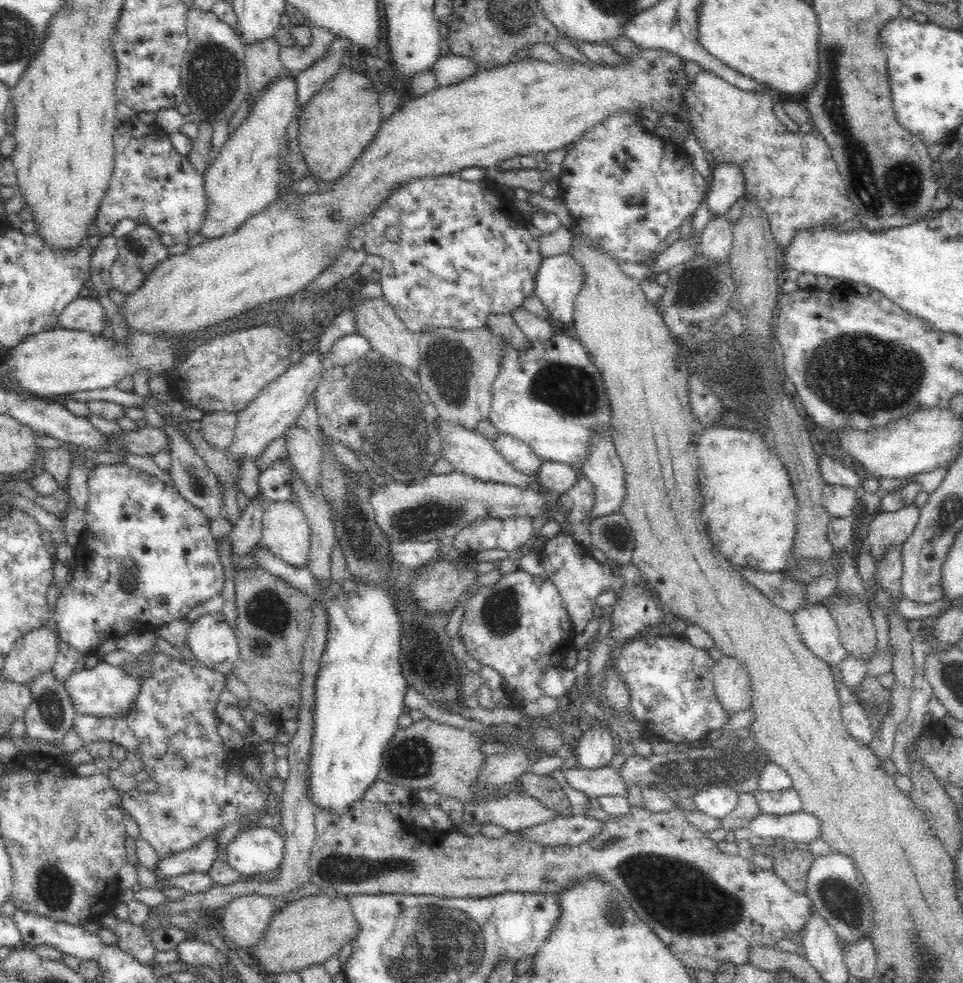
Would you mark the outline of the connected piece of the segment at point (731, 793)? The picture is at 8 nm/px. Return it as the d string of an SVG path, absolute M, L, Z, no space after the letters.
M722 784L699 790L691 799L698 811L723 819L736 808L739 793L736 786L729 787Z

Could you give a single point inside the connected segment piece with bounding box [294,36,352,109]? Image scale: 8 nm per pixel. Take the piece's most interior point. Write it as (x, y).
(309, 82)

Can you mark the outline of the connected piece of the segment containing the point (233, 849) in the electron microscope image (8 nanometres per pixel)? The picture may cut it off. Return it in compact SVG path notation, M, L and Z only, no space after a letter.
M260 825L238 833L227 846L227 863L242 878L275 875L284 860L284 836Z

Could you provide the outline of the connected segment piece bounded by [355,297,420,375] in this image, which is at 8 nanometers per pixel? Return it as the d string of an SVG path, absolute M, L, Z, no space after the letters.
M383 297L364 299L357 306L355 315L356 331L364 334L370 340L372 350L387 356L390 360L409 368L413 374L418 375L418 368L420 368L418 335L410 331L400 318L396 316L392 306Z

